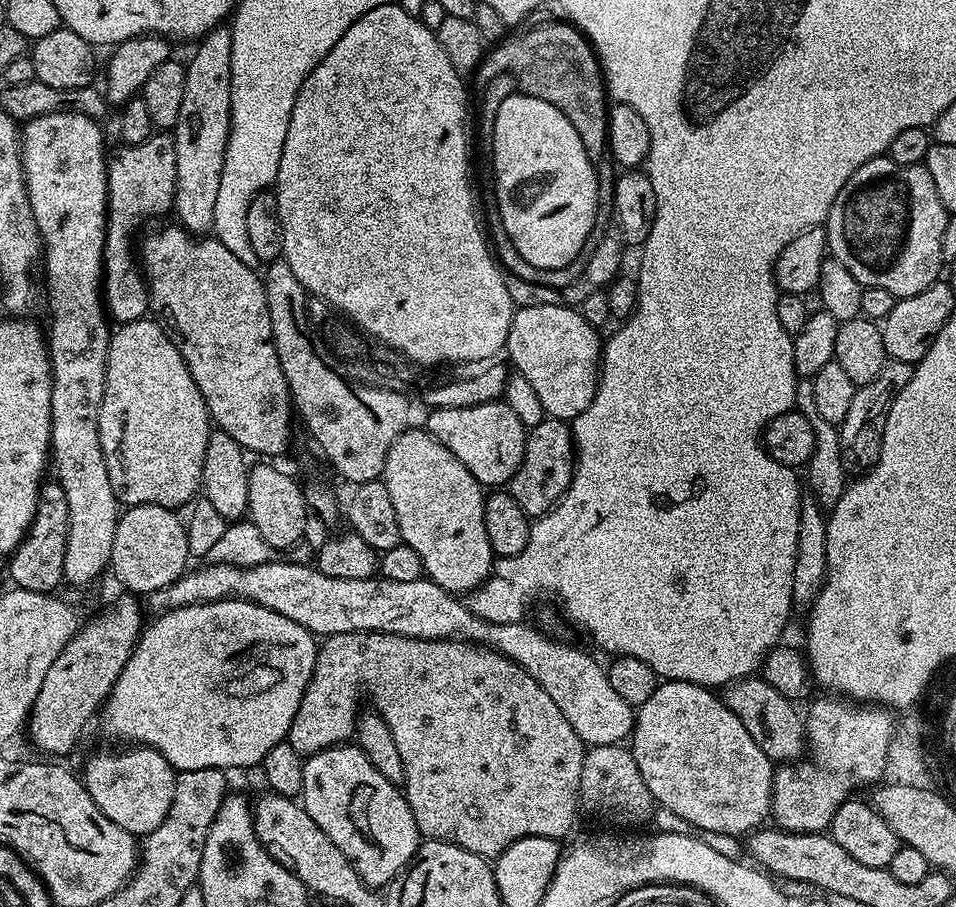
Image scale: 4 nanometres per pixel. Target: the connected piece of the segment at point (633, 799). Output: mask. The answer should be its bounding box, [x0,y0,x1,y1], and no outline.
[580,744,658,830]

